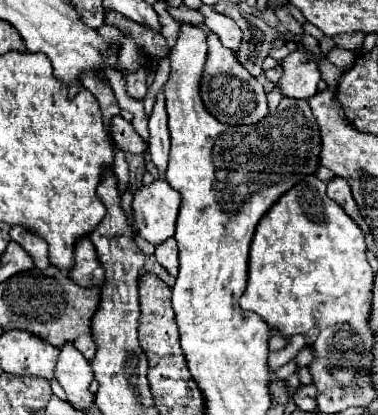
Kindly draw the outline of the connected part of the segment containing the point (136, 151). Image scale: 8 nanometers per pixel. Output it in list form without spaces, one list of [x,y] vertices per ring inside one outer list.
[[[116,115],[112,119],[112,137],[114,143],[124,151],[124,153],[132,153],[132,155],[144,155],[148,151],[148,143],[134,131],[132,123],[124,121],[120,115]]]

